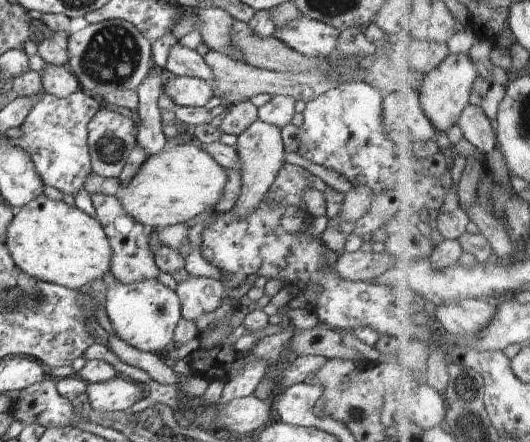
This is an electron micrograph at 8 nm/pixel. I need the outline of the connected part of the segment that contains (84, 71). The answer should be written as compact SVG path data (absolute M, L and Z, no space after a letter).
M109 19L89 23L68 35L67 67L75 75L77 85L98 99L117 90L137 90L152 69L150 45L151 42L126 20Z

